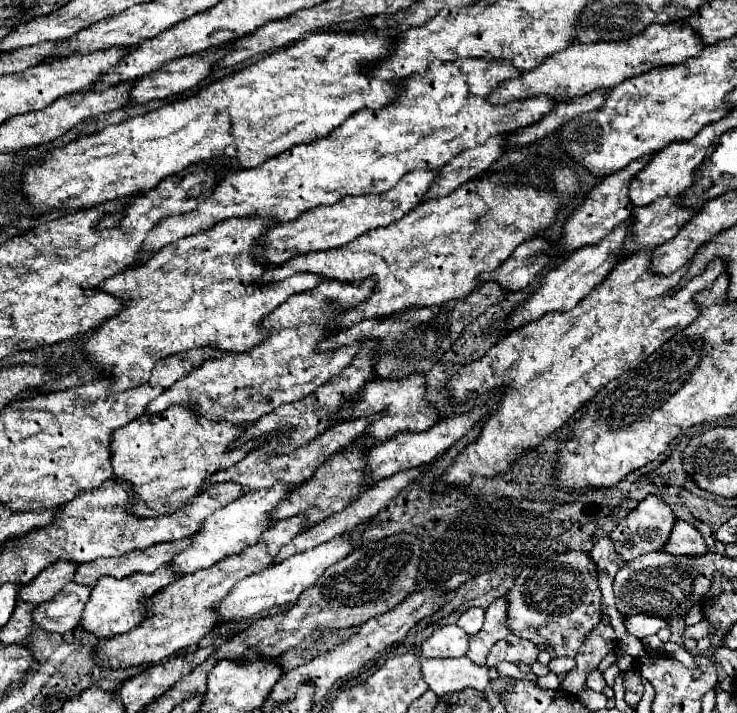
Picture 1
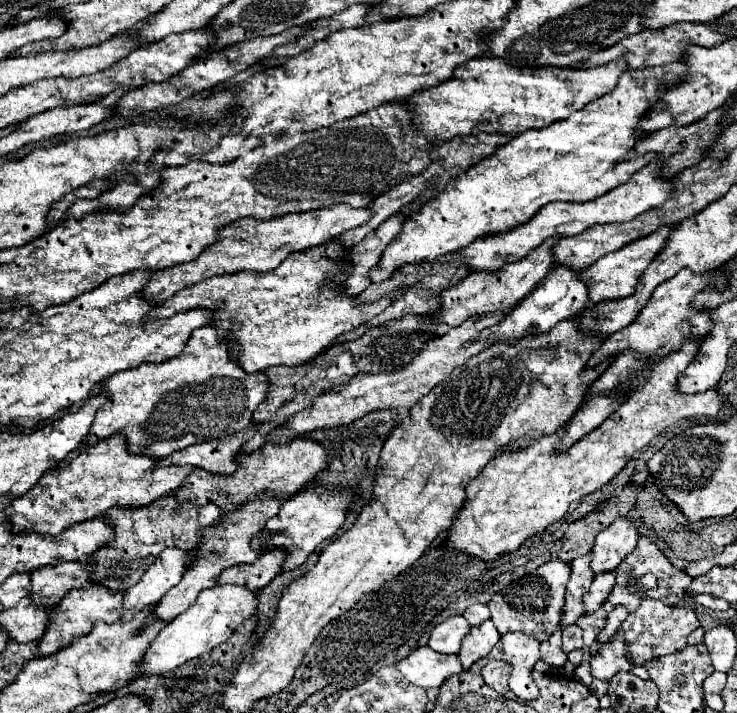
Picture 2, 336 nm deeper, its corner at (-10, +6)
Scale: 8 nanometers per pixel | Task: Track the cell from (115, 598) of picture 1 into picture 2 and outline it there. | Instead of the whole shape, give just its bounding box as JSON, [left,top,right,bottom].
[39,584,123,656]

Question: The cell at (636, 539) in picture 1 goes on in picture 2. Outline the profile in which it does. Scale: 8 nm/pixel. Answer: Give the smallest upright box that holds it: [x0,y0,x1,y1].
[591,518,639,574]

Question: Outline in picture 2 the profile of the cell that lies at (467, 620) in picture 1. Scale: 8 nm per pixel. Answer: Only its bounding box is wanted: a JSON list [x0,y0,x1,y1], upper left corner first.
[463,604,489,626]

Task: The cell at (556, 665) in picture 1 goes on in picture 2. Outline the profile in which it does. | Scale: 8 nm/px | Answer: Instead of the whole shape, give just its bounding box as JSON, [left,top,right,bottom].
[563,624,583,652]

